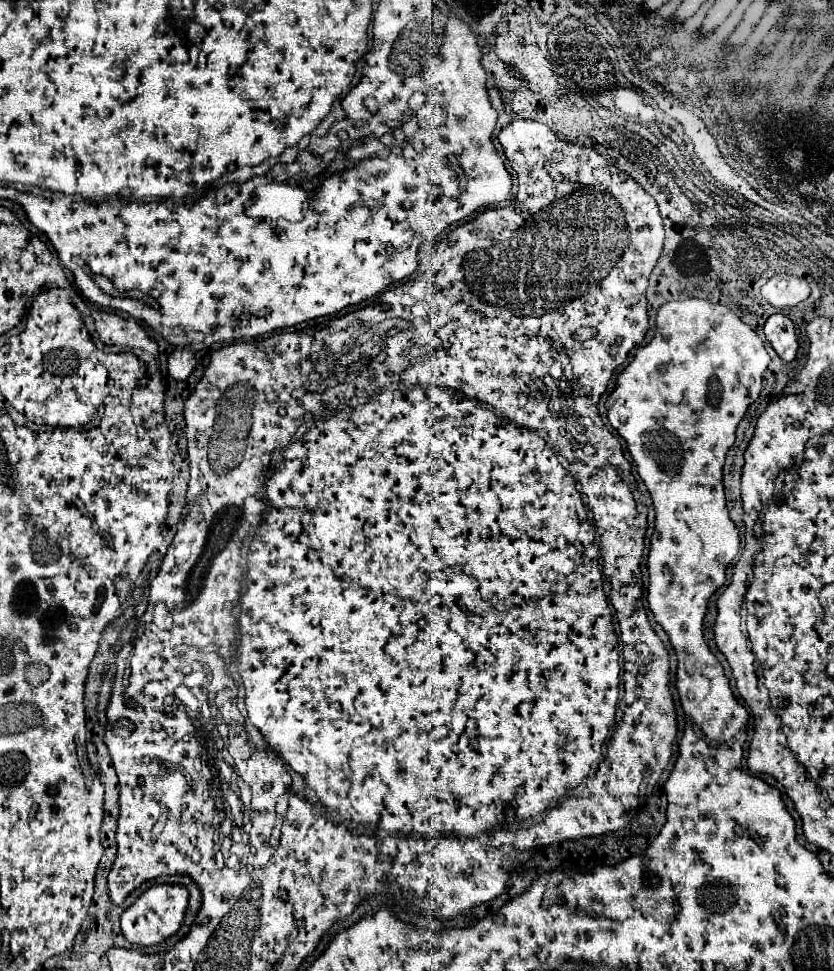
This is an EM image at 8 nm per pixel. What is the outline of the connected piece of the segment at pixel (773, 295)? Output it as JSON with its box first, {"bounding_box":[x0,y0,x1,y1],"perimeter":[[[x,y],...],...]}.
{"bounding_box":[762,275,810,309],"perimeter":[[[774,275],[762,287],[762,297],[778,309],[796,307],[800,301],[808,299],[808,295],[810,295],[810,285],[794,275]]]}

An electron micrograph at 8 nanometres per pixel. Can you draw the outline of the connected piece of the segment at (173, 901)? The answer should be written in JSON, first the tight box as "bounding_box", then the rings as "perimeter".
{"bounding_box":[120,885,188,945],"perimeter":[[[154,885],[148,891],[144,891],[120,917],[122,935],[126,941],[134,945],[156,945],[174,935],[182,921],[184,911],[188,907],[188,891],[180,885]]]}

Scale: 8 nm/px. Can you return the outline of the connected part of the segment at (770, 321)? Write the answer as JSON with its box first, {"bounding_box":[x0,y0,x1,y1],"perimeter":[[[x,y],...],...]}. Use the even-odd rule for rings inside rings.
{"bounding_box":[764,313,798,363],"perimeter":[[[782,313],[770,315],[764,323],[764,335],[782,361],[786,363],[794,361],[798,351],[798,341],[794,335],[794,323],[786,315]]]}

